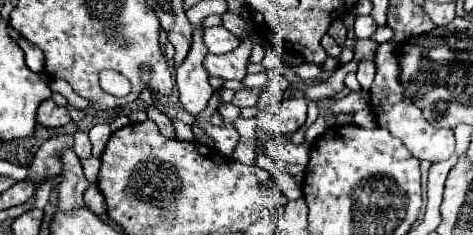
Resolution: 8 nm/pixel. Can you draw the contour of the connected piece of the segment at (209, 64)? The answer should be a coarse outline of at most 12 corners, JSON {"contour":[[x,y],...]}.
{"contour":[[257,34],[236,51],[208,53],[204,67],[214,77],[242,81],[246,77]]}

